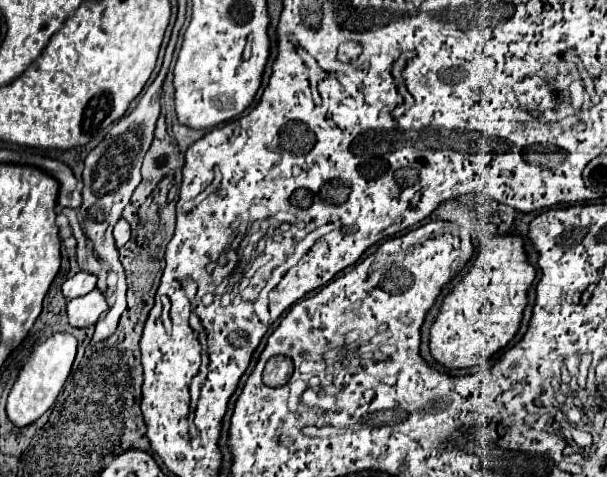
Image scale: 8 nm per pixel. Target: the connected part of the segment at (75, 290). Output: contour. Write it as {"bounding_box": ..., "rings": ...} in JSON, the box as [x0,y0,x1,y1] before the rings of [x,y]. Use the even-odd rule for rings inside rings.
{"bounding_box":[62,272,96,300],"rings":[[[78,272],[74,274],[72,278],[68,278],[64,284],[62,284],[62,294],[70,300],[70,298],[78,298],[78,296],[84,296],[88,292],[92,292],[96,288],[96,276],[90,274],[90,272]]]}

